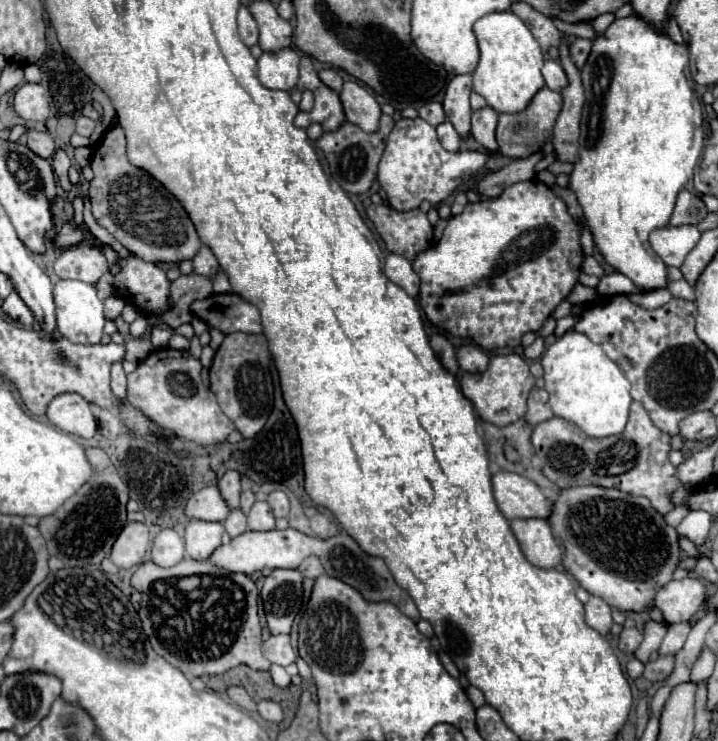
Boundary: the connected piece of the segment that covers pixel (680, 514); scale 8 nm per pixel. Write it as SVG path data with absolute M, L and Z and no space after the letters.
M680 505L680 507L674 507L670 513L666 513L664 515L664 519L668 521L668 525L672 525L672 527L676 527L684 517L686 517L686 513L690 511L690 507L688 505Z

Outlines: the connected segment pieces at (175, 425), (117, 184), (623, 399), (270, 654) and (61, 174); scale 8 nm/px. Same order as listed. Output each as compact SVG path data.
M156 349L128 375L128 401L148 415L156 425L176 433L176 437L198 445L216 445L234 431L232 421L222 413L216 395L202 383L202 365L188 351Z
M114 125L104 133L90 165L94 171L94 179L90 181L94 219L132 255L152 263L180 263L196 255L202 243L188 213L160 181L128 161L126 139L120 125Z
M566 331L542 355L544 389L550 395L550 407L556 417L576 423L588 437L610 437L622 433L630 411L630 381L620 367L592 343L584 333Z
M276 635L276 637L266 639L266 643L262 645L262 653L270 663L276 663L282 667L288 667L296 659L296 653L290 647L288 635Z
M58 149L54 157L52 157L52 167L54 167L54 173L58 175L58 181L60 185L64 187L64 191L70 191L72 183L68 181L68 169L70 169L70 159L64 150Z

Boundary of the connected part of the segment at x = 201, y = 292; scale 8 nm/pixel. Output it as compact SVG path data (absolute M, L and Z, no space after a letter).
M190 273L190 275L180 275L170 289L170 303L172 309L158 315L158 317L148 317L148 323L158 323L164 321L168 323L172 329L190 323L192 319L192 311L190 311L190 303L194 299L206 299L212 293L212 279L210 277L200 277L198 273Z

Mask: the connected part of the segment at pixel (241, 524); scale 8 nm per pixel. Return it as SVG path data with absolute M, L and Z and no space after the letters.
M240 509L232 511L232 513L226 517L224 527L226 527L226 531L228 531L228 535L230 535L232 539L238 537L238 535L242 535L242 533L248 529L248 527L246 527L246 515L244 515Z

